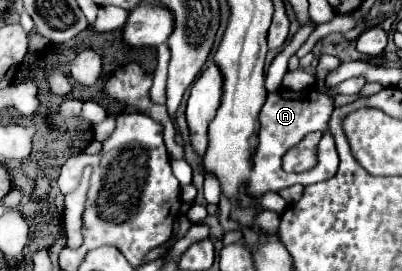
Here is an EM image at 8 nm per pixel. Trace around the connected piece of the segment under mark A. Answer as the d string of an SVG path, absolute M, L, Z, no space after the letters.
M315 86L307 88L303 92L291 92L291 90L271 92L267 96L267 102L261 108L261 114L259 114L259 120L261 120L259 146L257 146L257 150L253 154L253 170L251 170L251 176L247 180L245 192L251 198L261 198L267 192L279 192L279 190L283 190L287 186L293 186L293 184L309 186L309 184L323 182L323 180L329 180L331 176L335 176L339 156L337 156L333 138L321 138L321 142L319 142L319 164L313 170L303 172L303 174L287 174L281 168L283 154L291 146L295 146L297 142L301 142L301 138L307 132L315 132L315 130L327 132L329 130L327 122L331 118L331 112L333 112L333 96L321 94Z

